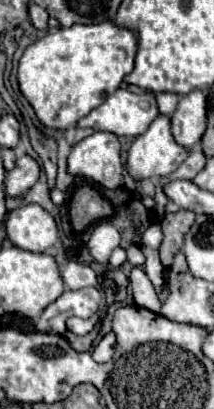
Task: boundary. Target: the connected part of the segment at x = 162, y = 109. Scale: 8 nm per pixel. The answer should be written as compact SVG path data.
M155 93L155 101L161 115L171 115L177 107L177 95L175 93Z

